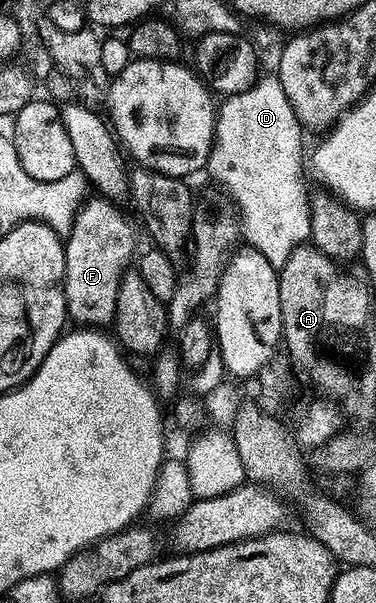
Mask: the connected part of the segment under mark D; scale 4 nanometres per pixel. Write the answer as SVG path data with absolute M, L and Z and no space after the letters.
M269 74L268 77L257 79L256 84L250 90L239 92L233 96L227 97L218 108L216 118L216 134L212 142L212 152L208 155L206 172L209 172L218 183L224 184L224 188L229 192L231 203L238 213L238 223L241 231L241 239L256 252L260 252L263 257L269 261L273 267L279 268L284 264L289 254L300 244L305 243L311 234L310 230L310 188L304 185L304 135L305 129L302 127L299 118L294 114L290 106L290 98L286 98L286 90L282 90L279 79L275 75Z

